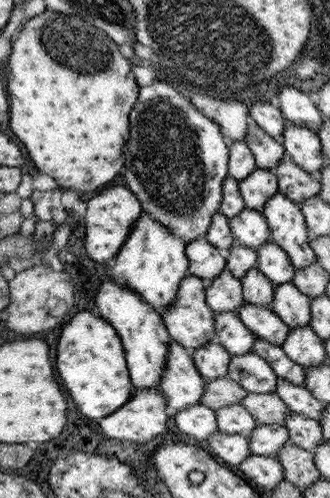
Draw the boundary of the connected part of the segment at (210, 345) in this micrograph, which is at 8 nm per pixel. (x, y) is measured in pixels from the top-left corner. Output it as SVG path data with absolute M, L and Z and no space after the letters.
M208 341L206 345L190 351L190 357L204 380L226 377L231 355L216 341Z

